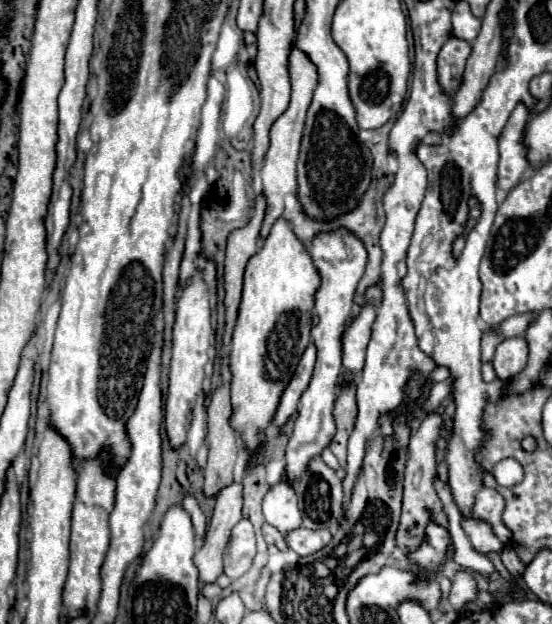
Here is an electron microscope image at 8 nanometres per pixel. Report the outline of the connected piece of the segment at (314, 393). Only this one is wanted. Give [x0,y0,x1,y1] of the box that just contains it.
[286,228,368,482]

